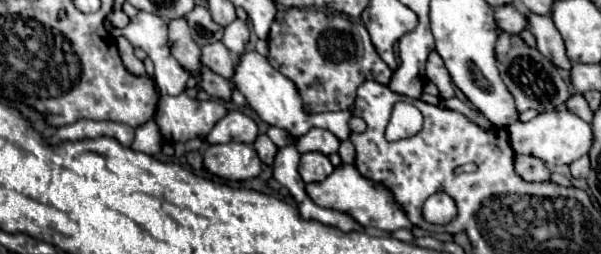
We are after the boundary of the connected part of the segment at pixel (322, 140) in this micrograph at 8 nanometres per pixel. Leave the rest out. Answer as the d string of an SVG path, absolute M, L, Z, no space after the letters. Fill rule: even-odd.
M311 129L307 135L299 137L295 145L297 145L299 153L319 151L323 155L331 155L331 153L337 153L341 141L327 129Z

